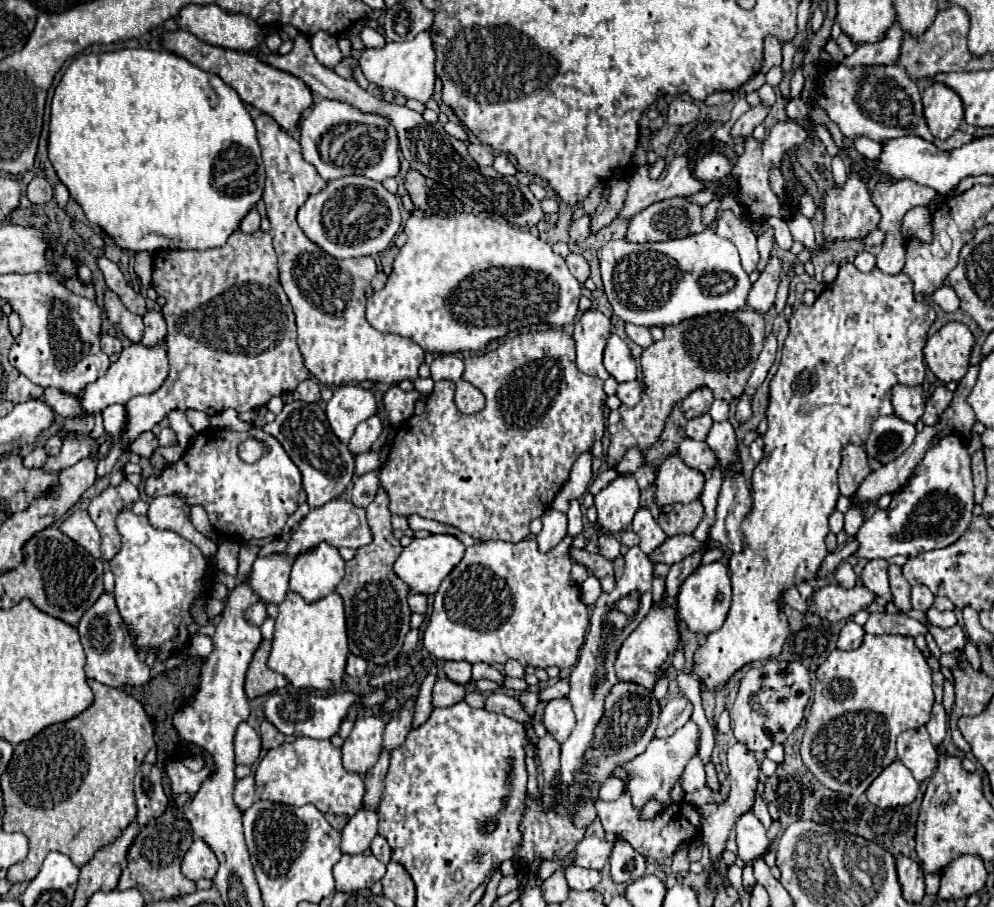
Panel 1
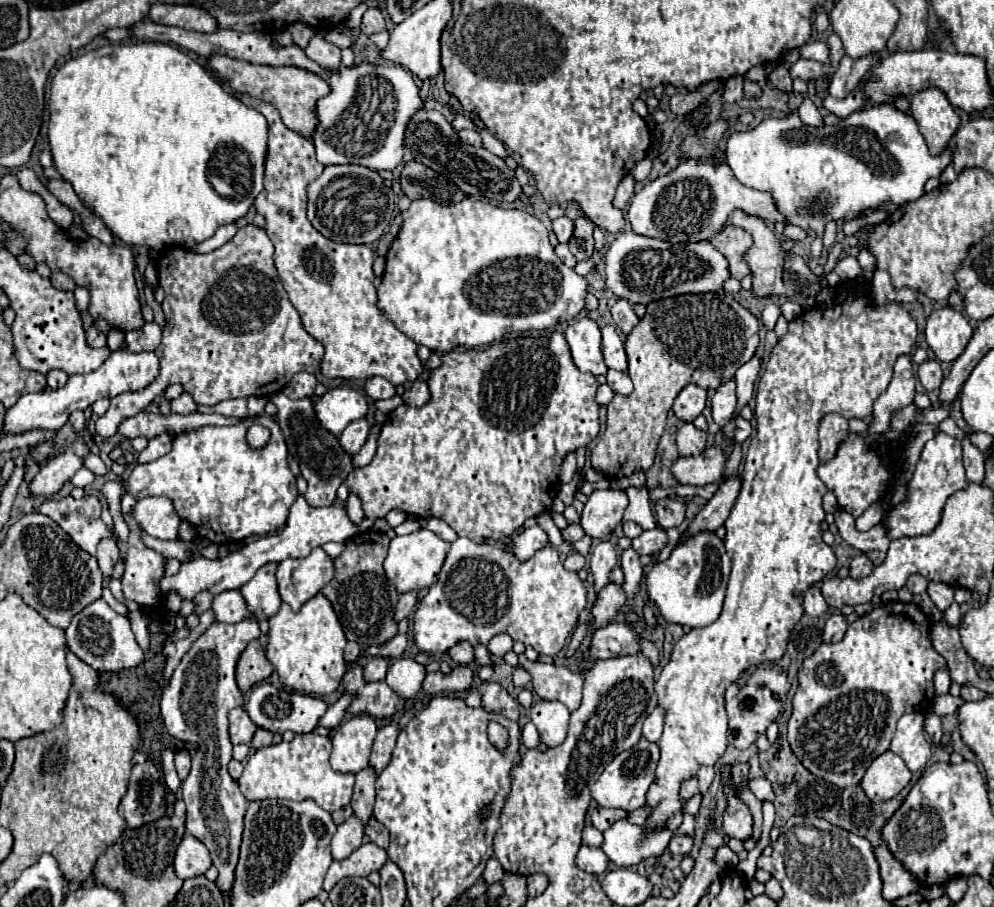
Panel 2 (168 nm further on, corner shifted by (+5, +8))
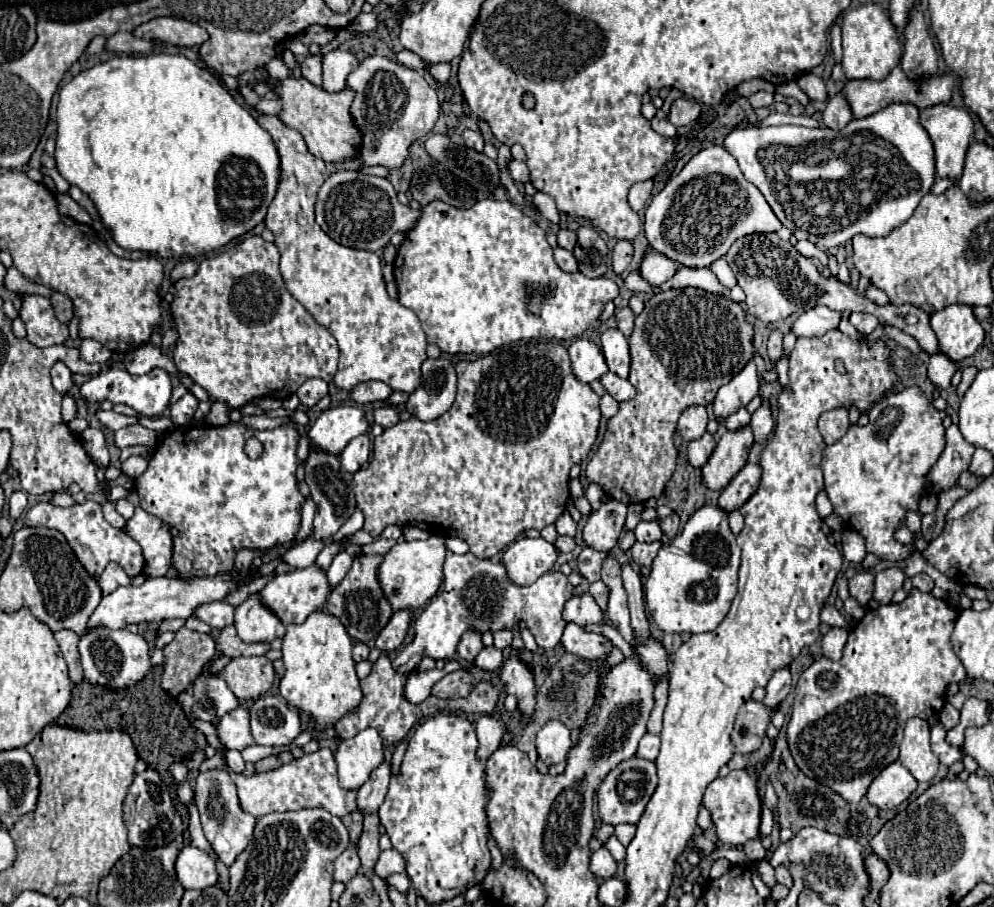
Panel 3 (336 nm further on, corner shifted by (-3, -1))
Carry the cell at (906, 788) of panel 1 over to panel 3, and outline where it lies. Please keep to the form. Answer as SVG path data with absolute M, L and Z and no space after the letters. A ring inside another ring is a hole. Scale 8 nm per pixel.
M895 761L873 779L867 799L877 809L893 809L899 807L915 789L915 777L899 761Z

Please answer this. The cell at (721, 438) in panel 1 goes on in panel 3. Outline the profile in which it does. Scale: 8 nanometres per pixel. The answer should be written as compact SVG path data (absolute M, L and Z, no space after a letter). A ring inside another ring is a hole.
M749 361L727 385L723 385L715 397L713 409L715 415L723 419L727 411L735 411L739 405L747 405L759 391L759 379L757 379L757 369L753 361Z

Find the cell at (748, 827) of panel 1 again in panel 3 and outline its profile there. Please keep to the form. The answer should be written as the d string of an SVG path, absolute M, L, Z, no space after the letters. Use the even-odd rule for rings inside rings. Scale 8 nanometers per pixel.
M743 769L729 771L727 777L717 777L707 785L703 805L709 809L713 825L717 829L717 837L725 845L745 845L747 841L759 837L759 821L761 821L761 807L759 807L759 793L755 779L749 777Z

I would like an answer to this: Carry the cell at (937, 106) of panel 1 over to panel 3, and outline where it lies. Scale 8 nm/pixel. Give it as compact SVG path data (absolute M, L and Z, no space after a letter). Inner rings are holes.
M933 105L921 111L921 125L929 133L933 147L935 147L935 177L949 177L959 179L963 173L965 153L973 139L973 121L969 113L963 107L951 107L951 105Z

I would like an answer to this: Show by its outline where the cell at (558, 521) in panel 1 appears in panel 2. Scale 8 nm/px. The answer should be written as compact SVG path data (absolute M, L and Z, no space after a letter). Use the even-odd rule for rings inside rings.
M533 526L533 528L523 530L511 542L513 542L513 552L515 552L515 556L519 560L531 558L539 548L543 548L543 546L549 544L547 534L545 534L545 530L541 526Z

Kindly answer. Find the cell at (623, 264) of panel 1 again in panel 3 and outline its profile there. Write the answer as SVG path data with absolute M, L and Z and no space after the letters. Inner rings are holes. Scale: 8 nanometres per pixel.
M647 253L639 265L639 275L645 277L653 287L659 287L661 283L665 283L669 277L673 277L673 273L679 269L681 265L667 259L661 253Z

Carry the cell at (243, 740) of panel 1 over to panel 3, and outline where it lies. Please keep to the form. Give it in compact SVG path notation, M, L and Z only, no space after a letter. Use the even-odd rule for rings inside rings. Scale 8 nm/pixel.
M237 707L229 713L225 713L217 723L217 733L219 733L219 739L225 745L225 749L243 751L245 747L255 743L251 739L251 729L247 723L247 709L245 707Z

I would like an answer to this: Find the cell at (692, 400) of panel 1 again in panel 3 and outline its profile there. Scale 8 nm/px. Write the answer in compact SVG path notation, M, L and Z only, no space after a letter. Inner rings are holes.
M689 407L681 413L679 423L677 423L677 431L685 441L695 441L705 433L707 427L707 411L705 407Z

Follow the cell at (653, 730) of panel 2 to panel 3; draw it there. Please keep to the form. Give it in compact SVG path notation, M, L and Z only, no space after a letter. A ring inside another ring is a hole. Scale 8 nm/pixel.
M645 733L645 737L639 741L639 747L637 747L635 757L653 761L655 755L659 755L659 737L657 735L651 735L651 733Z

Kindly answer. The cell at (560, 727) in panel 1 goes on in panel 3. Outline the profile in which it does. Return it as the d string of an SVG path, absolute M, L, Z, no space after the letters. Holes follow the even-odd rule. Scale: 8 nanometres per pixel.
M549 721L537 733L537 755L545 765L557 765L565 761L571 749L569 729L561 721Z

